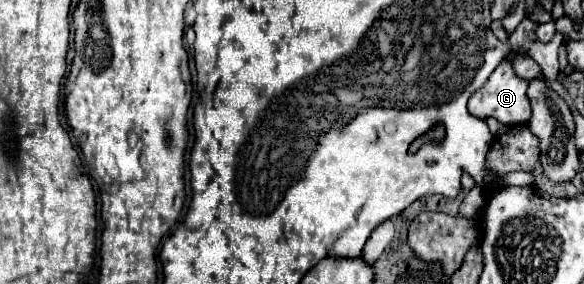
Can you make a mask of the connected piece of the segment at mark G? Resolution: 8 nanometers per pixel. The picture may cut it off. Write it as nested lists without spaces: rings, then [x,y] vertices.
[[[507,59],[501,61],[487,83],[469,99],[469,111],[481,119],[495,117],[503,125],[527,123],[531,117],[527,81],[513,73]]]

